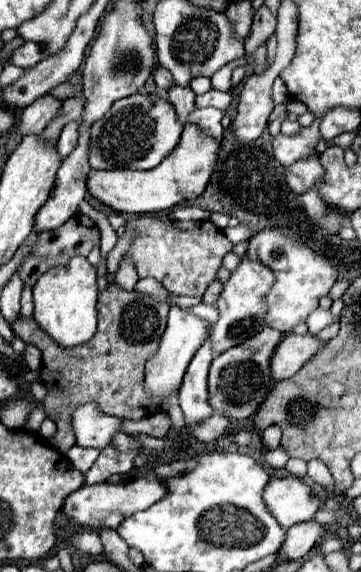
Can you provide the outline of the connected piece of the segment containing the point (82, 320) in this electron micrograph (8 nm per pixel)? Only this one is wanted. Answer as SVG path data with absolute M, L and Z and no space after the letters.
M75 256L63 268L45 272L33 288L33 318L39 328L49 334L61 348L73 348L89 342L97 330L97 274L95 266L83 256Z

